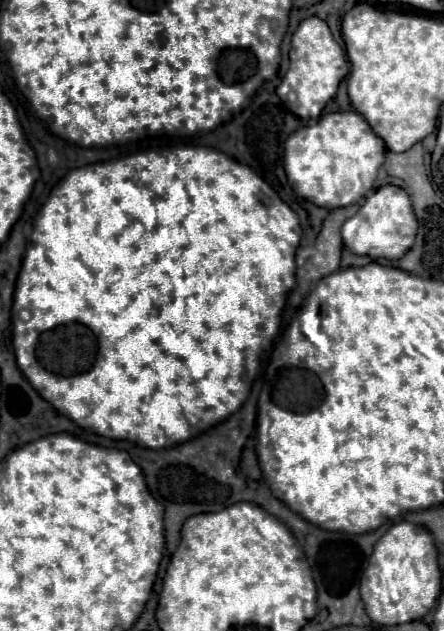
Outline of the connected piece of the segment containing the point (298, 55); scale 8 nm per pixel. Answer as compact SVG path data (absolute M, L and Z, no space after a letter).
M319 17L303 19L291 39L291 65L281 79L281 85L277 87L277 95L285 103L285 107L295 113L297 117L309 121L317 119L327 105L327 101L333 99L337 93L339 81L349 73L349 61L345 57L345 51L341 45L333 39L327 23Z

